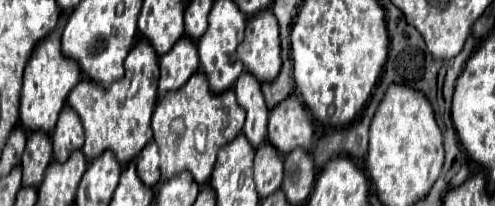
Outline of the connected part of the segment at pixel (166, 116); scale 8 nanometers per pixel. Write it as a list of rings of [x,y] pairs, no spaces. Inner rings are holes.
[[[203,71],[193,73],[181,89],[161,95],[151,117],[153,141],[161,153],[161,179],[171,179],[179,171],[191,171],[199,185],[207,183],[217,159],[217,151],[243,129],[243,121],[245,111],[237,103],[235,91],[227,89],[213,93]],[[177,119],[181,119],[179,131],[175,131]]]

